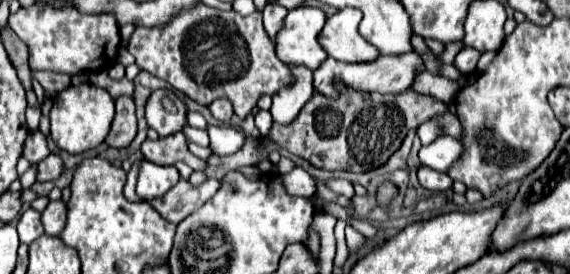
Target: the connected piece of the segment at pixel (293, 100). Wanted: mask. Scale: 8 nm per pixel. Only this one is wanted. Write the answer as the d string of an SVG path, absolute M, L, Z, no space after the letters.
M297 66L297 68L291 68L299 80L297 80L297 86L291 88L291 92L277 92L273 96L273 106L271 106L271 114L273 114L273 120L281 122L281 124L289 124L297 114L299 110L309 102L309 98L313 96L313 72L309 68L303 68L303 66Z

